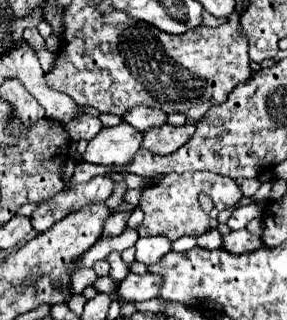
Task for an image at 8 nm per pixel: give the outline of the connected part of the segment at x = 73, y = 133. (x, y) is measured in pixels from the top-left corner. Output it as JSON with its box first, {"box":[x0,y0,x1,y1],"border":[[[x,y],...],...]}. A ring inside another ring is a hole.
{"box":[63,115,101,141],"border":[[[81,115],[77,119],[71,119],[63,127],[65,127],[67,137],[71,141],[79,141],[79,139],[87,139],[89,141],[101,131],[101,121],[97,117],[91,117],[91,115]]]}

